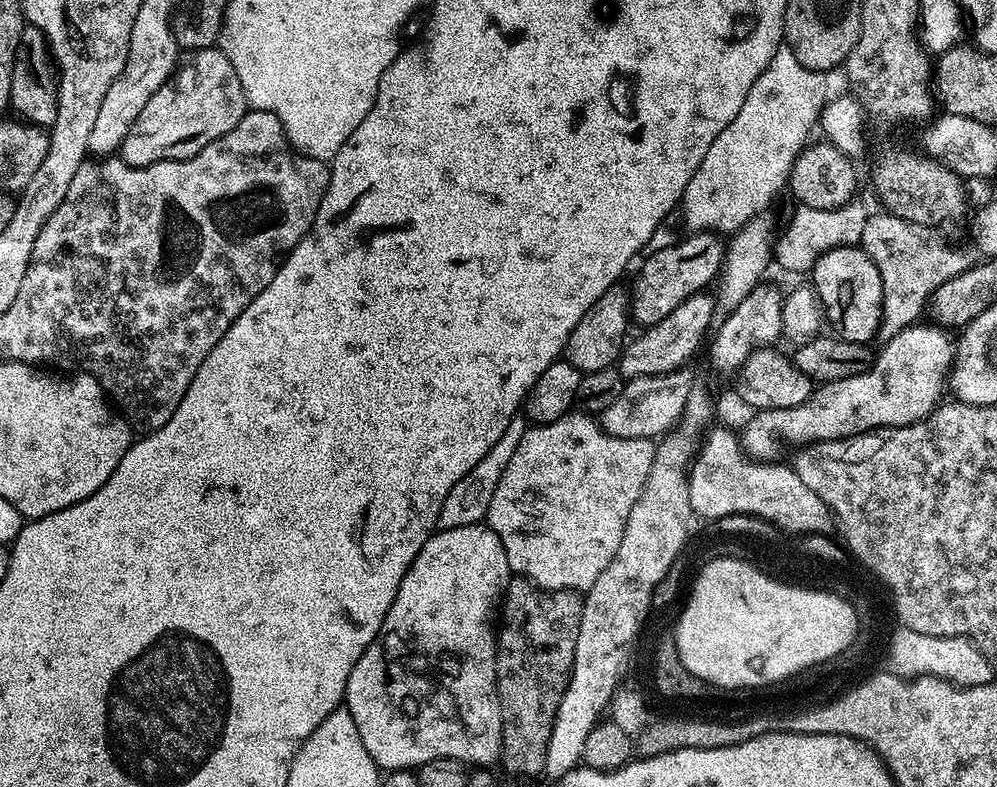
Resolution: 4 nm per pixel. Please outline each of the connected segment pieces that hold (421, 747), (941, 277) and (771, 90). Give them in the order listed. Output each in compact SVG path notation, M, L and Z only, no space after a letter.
M484 522L457 528L440 528L433 532L422 550L418 550L418 558L414 558L410 570L406 570L406 578L402 578L402 586L398 586L394 606L390 606L382 622L382 630L378 630L374 642L366 646L362 658L358 658L354 670L350 670L344 691L344 704L350 710L350 718L354 718L354 726L358 726L358 735L362 737L366 751L381 770L416 770L420 765L435 760L460 760L465 766L492 766L495 760L497 763L498 749L502 742L502 710L496 685L497 633L494 631L494 617L498 612L498 602L503 601L504 591L508 589L513 576L498 534L494 534L494 530Z
M891 214L883 215L869 215L859 243L874 266L878 266L878 274L882 278L884 305L880 329L874 337L875 343L880 346L890 342L894 334L902 334L902 330L917 323L923 312L925 315L938 288L974 263L974 257L966 249L951 244L935 227L915 224Z
M780 47L774 54L770 66L766 66L762 74L758 74L758 82L750 86L750 94L746 94L746 102L742 102L742 110L738 110L738 118L734 118L734 122L730 122L730 126L726 126L726 130L722 130L718 138L714 138L714 143L710 146L710 154L706 154L706 168L714 168L714 166L722 166L726 170L742 168L742 172L748 172L750 176L758 178L760 202L766 205L762 206L762 214L767 213L773 207L775 196L780 191L782 193L785 191L788 175L794 166L794 158L798 158L800 151L808 147L810 143L808 135L811 134L812 127L814 129L817 127L820 114L830 99L828 78L823 72L815 72L802 66L791 48Z

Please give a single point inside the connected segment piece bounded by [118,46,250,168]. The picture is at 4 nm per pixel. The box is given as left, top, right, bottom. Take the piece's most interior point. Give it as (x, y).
(202, 100)

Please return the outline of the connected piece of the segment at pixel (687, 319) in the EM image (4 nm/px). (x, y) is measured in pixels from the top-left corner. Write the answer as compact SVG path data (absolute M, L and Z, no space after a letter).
M707 291L694 294L682 302L682 306L677 306L662 318L662 322L647 325L643 329L641 336L634 340L629 339L624 345L624 351L620 354L618 367L620 373L625 378L633 376L657 376L667 372L675 372L677 368L685 367L689 363L688 359L700 348L700 343L709 335L713 327L712 315L718 312L718 304L715 299L708 297Z

